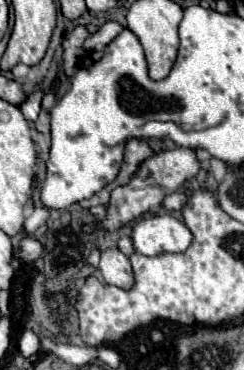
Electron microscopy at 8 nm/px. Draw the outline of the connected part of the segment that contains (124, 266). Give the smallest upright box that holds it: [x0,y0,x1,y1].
[99,248,135,290]

